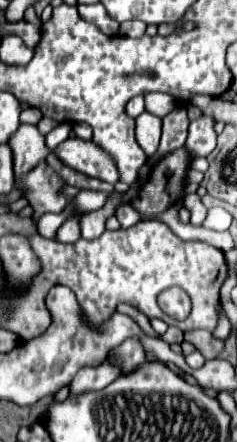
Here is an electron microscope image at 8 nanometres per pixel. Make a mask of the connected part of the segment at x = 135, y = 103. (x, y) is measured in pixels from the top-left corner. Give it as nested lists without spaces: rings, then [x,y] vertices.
[[[136,96],[132,98],[126,105],[126,113],[131,118],[136,119],[145,111],[145,103],[143,96]]]

